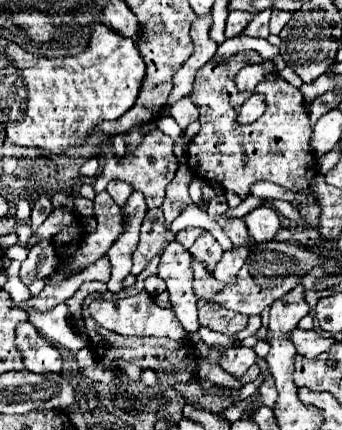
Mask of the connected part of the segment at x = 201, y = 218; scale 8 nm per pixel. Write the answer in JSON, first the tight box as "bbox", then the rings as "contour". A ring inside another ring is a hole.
{"bbox":[171,204,233,250],"contour":[[[187,204],[185,210],[173,220],[171,224],[171,230],[173,232],[179,232],[183,228],[196,227],[209,230],[215,239],[221,244],[223,250],[230,250],[233,248],[231,240],[223,232],[223,229],[215,220],[213,220],[206,212],[199,210],[197,204]]]}

